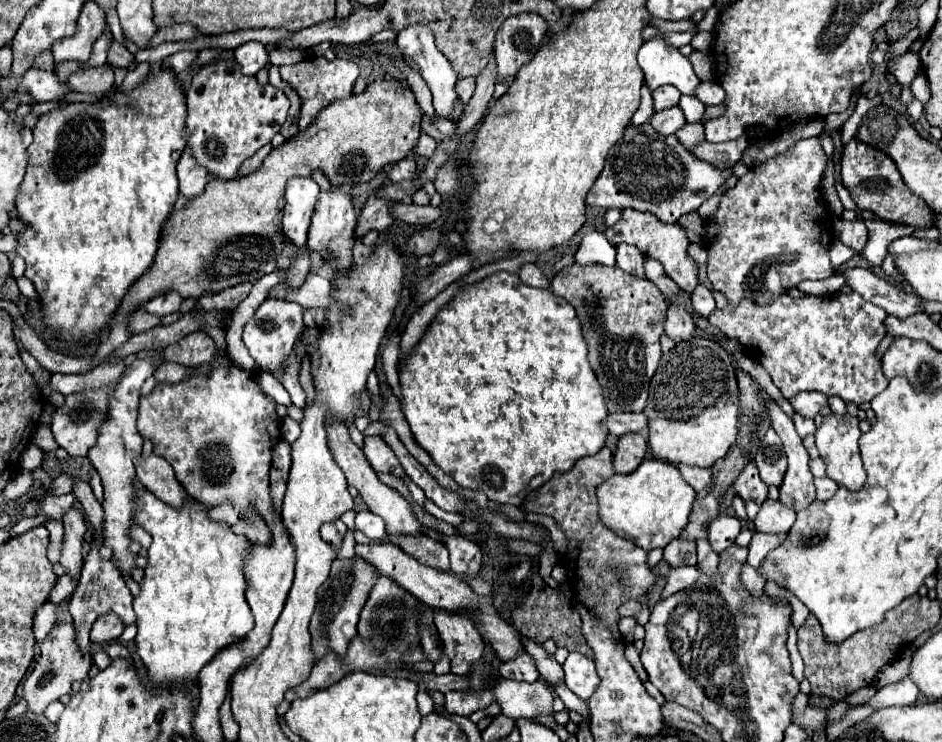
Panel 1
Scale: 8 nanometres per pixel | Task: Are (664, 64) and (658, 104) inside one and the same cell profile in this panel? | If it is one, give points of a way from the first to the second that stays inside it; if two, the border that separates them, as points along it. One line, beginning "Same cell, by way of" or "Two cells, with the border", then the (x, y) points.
Two cells, with the border (652, 91), (656, 90), (661, 86), (664, 86), (664, 84), (667, 84), (677, 87), (682, 95)

